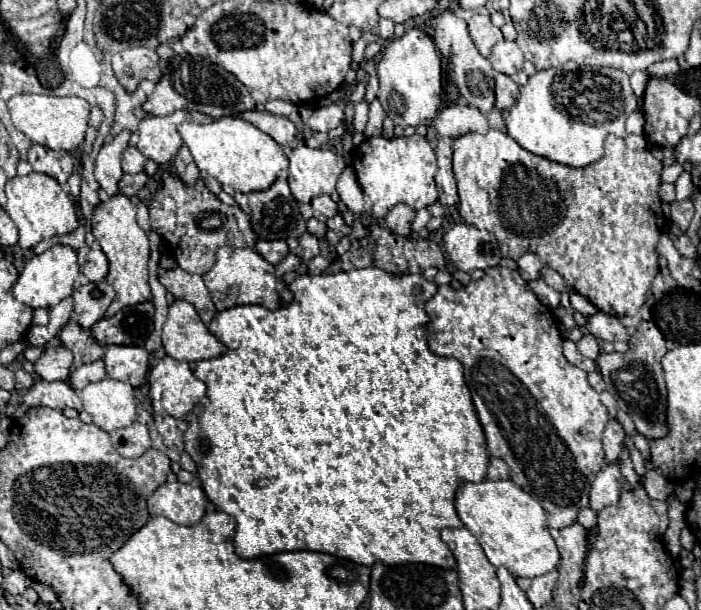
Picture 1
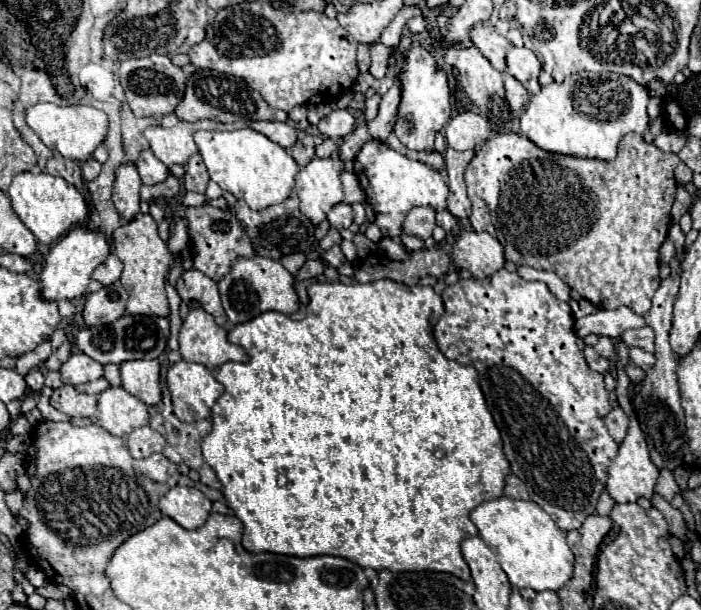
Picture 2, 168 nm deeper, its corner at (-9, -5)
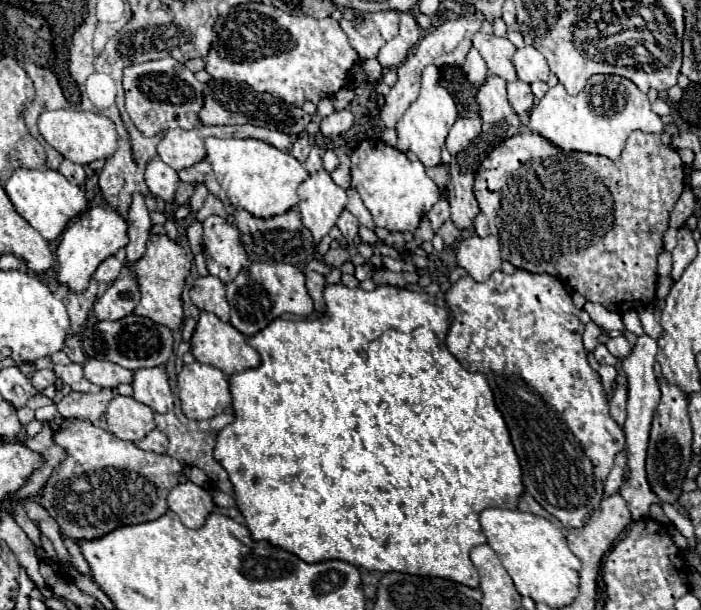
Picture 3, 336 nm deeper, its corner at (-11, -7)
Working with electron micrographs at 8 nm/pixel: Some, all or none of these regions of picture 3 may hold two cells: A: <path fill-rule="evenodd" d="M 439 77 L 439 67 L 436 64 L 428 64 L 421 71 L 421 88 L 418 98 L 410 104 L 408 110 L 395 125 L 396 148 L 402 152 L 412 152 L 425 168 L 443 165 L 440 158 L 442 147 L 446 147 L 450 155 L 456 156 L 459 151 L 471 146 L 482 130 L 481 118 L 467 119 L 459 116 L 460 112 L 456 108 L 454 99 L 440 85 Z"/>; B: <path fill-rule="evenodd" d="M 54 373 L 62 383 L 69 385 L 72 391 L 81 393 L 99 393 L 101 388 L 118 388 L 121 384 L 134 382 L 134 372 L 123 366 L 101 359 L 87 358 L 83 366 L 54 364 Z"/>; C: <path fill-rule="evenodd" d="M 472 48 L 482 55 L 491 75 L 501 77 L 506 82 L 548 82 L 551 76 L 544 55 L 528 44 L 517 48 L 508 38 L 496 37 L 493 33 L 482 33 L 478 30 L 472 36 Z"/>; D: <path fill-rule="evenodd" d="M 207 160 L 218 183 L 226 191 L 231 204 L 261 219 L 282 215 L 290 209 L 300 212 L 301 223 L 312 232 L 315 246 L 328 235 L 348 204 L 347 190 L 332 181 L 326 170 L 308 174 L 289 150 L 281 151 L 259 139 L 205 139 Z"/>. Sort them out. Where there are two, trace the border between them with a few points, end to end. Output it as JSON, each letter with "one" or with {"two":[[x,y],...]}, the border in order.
{"A":{"two":[[458,115],[445,136],[445,146]]},"B":{"two":[[83,366],[83,374],[100,388]]},"C":{"two":[[517,48],[512,55],[512,64],[517,79]]},"D":{"two":[[309,174],[297,187],[298,201],[296,208]]}}

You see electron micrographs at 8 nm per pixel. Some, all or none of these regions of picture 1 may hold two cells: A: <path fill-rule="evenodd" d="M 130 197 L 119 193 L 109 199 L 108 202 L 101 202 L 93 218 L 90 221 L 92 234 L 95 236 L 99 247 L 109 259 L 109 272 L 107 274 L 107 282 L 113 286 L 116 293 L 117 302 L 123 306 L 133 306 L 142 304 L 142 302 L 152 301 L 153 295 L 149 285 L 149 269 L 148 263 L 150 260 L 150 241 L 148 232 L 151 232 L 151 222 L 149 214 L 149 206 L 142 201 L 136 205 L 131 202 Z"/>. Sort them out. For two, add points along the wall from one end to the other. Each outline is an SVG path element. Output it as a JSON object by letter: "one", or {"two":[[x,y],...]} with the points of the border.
{"A":{"two":[[136,205],[135,219],[138,225],[147,233]]}}

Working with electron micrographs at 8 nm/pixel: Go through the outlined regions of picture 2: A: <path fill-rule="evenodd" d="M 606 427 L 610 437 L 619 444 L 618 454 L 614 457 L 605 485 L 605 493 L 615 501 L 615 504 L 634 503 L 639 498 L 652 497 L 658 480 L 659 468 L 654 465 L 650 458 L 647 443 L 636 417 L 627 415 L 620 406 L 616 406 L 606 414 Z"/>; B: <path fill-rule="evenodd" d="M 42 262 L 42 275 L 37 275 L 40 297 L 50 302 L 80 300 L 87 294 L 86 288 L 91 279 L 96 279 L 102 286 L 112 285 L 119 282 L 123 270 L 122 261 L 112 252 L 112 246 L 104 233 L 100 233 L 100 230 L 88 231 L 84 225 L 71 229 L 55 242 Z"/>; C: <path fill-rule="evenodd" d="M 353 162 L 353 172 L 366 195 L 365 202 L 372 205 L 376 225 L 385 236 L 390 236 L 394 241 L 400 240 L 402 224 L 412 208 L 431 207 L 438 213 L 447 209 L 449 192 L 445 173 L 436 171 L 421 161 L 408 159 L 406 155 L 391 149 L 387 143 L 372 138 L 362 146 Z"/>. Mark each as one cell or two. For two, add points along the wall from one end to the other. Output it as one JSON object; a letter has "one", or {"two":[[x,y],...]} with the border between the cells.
{"A":{"two":[[629,418],[627,432],[621,444]]},"B":{"two":[[111,250],[92,271],[91,278]]},"C":"one"}

